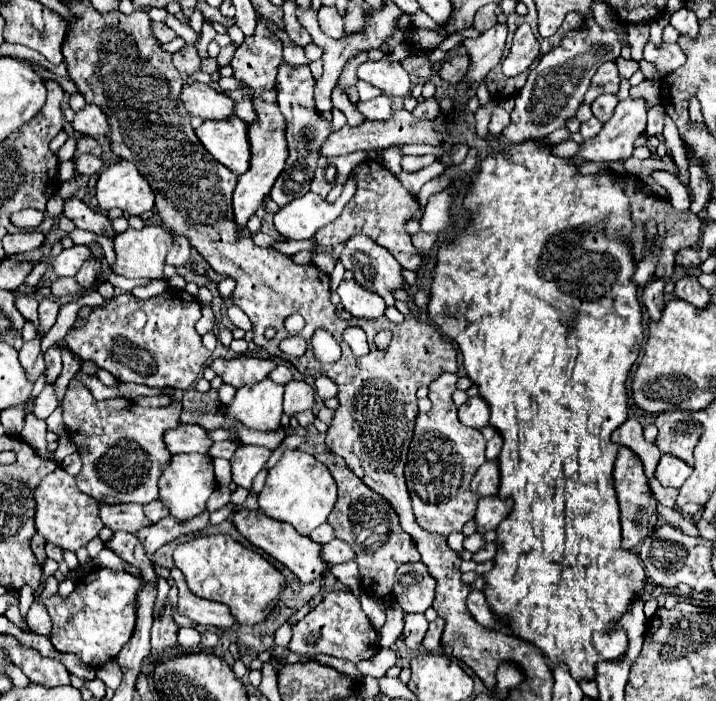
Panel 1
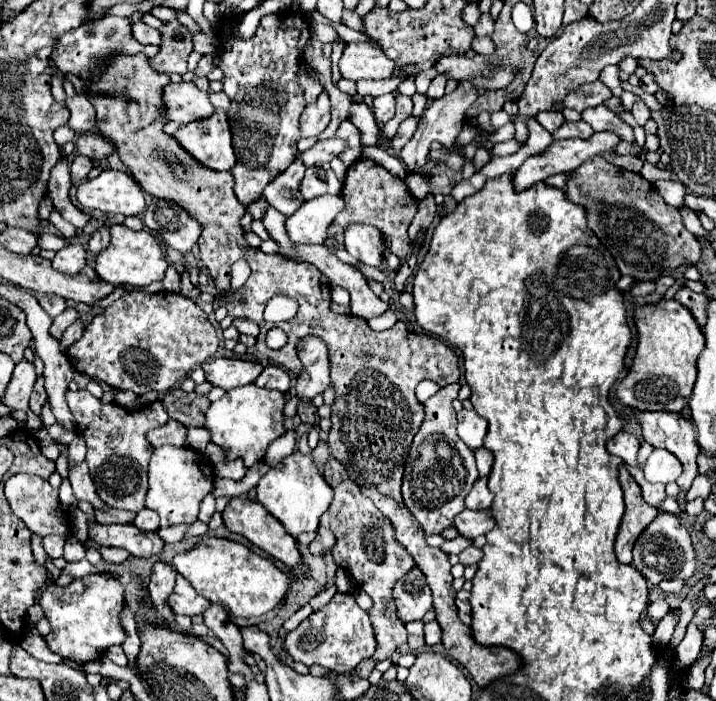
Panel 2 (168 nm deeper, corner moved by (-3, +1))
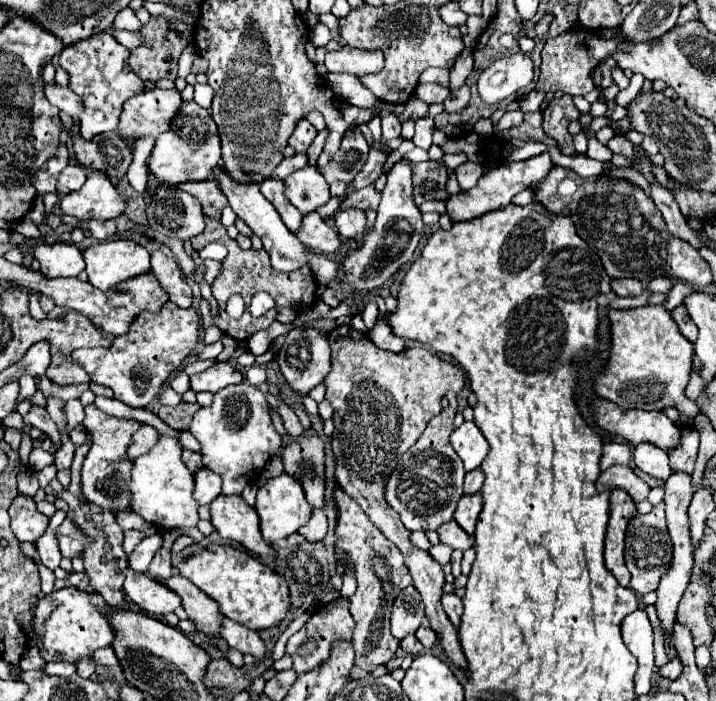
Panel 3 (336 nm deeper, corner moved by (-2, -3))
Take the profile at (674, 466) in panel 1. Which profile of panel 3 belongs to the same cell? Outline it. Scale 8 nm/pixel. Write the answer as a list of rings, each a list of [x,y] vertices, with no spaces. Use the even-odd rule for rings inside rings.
[[[640,443],[634,447],[634,465],[640,467],[644,473],[648,473],[654,479],[666,481],[672,475],[672,469],[668,465],[668,453],[660,447],[654,447],[652,443]]]

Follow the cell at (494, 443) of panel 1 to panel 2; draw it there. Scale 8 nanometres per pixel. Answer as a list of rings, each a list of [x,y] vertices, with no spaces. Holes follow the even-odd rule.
[[[485,447],[477,449],[475,451],[475,463],[477,463],[477,471],[479,471],[479,477],[487,477],[489,475],[489,469],[491,469],[491,451],[487,451]]]

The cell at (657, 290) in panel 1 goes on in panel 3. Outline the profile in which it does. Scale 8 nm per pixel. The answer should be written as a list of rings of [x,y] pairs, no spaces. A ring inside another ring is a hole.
[[[612,279],[610,285],[612,285],[612,291],[618,293],[618,297],[634,297],[644,291],[638,279]]]

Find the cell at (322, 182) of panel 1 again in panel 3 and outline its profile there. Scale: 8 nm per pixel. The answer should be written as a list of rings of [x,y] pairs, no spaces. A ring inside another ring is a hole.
[[[316,165],[292,173],[290,177],[284,179],[284,183],[288,201],[300,213],[310,213],[316,207],[328,203],[330,199],[330,185],[326,183],[326,177],[320,173]]]

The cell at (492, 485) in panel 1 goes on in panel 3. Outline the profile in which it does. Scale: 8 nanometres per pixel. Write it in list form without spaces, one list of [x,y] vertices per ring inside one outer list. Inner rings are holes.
[[[474,493],[474,495],[464,495],[458,501],[458,509],[454,513],[454,521],[468,533],[474,533],[478,515],[482,511],[482,493]]]

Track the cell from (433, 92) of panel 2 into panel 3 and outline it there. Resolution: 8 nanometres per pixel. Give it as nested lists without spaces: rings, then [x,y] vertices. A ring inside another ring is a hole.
[[[410,99],[410,101],[406,103],[406,111],[400,115],[400,121],[424,117],[424,115],[428,113],[428,107],[430,107],[430,103],[426,103],[426,101],[422,101],[422,99],[414,99],[414,101]]]

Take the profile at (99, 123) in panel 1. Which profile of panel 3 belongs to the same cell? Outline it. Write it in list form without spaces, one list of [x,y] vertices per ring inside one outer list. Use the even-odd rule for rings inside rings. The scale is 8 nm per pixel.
[[[50,85],[50,87],[46,87],[46,99],[48,99],[54,107],[58,107],[60,111],[68,113],[68,115],[74,117],[74,119],[78,119],[80,113],[84,111],[82,99],[78,99],[78,95],[76,95],[72,89],[68,89],[68,87],[60,87],[60,85]]]

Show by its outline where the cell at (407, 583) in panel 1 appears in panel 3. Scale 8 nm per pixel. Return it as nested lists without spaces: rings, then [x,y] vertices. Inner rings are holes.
[[[410,585],[406,587],[406,591],[400,591],[394,607],[392,607],[392,635],[398,639],[404,639],[406,635],[416,633],[416,629],[420,627],[420,621],[424,617],[424,607],[422,607],[422,597],[418,595],[416,587]]]

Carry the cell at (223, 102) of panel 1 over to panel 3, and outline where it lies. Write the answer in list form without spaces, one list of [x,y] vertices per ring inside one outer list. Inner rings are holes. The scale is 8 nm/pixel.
[[[154,89],[124,103],[120,115],[118,133],[122,137],[158,137],[162,131],[170,131],[172,119],[178,115],[184,99],[178,89]]]

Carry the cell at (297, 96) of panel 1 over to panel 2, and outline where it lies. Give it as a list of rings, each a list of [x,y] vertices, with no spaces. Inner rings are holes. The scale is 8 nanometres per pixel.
[[[295,159],[279,177],[275,177],[263,191],[267,203],[271,203],[283,215],[293,215],[301,205],[303,197],[299,195],[299,179],[303,179],[303,163]]]

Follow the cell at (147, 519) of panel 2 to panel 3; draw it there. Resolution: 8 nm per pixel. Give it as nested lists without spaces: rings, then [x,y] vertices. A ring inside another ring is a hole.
[[[126,531],[124,533],[124,551],[130,555],[134,551],[134,547],[144,539],[142,531]]]

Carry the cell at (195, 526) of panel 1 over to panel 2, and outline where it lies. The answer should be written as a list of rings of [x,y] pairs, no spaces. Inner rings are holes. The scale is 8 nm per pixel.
[[[97,521],[89,527],[89,539],[95,541],[101,547],[123,547],[133,557],[153,557],[159,555],[163,549],[163,541],[157,537],[157,533],[143,533],[135,525],[99,525]]]

